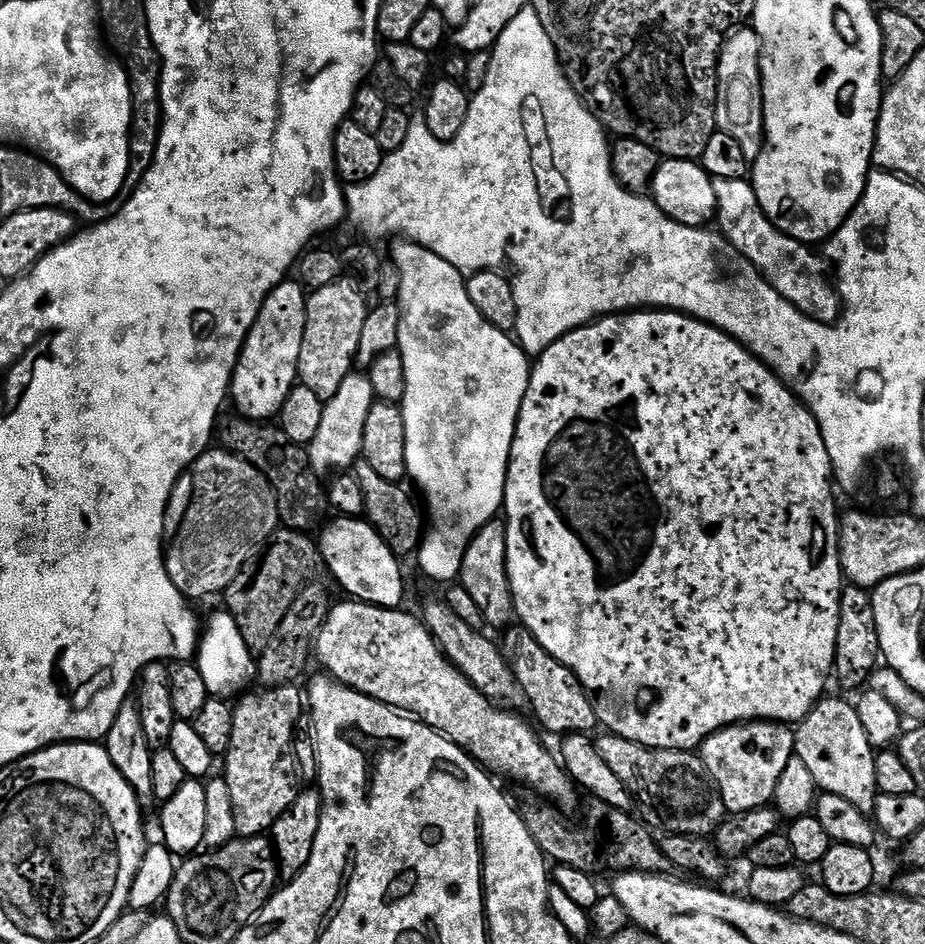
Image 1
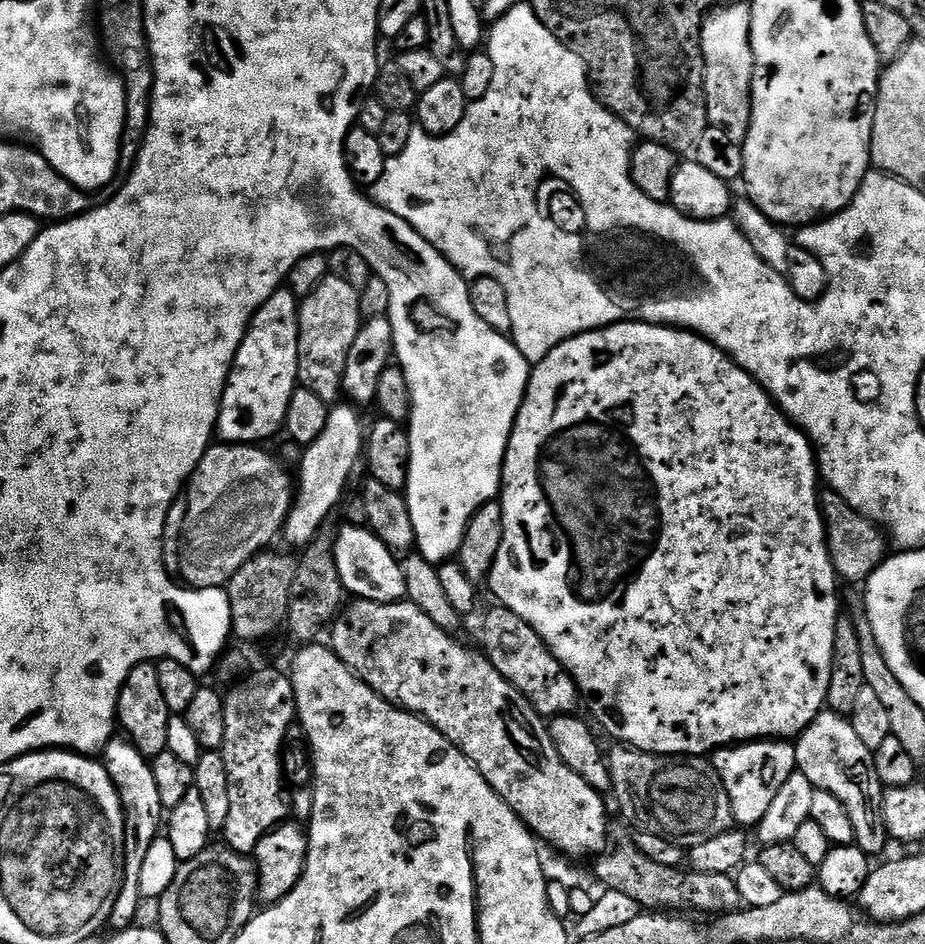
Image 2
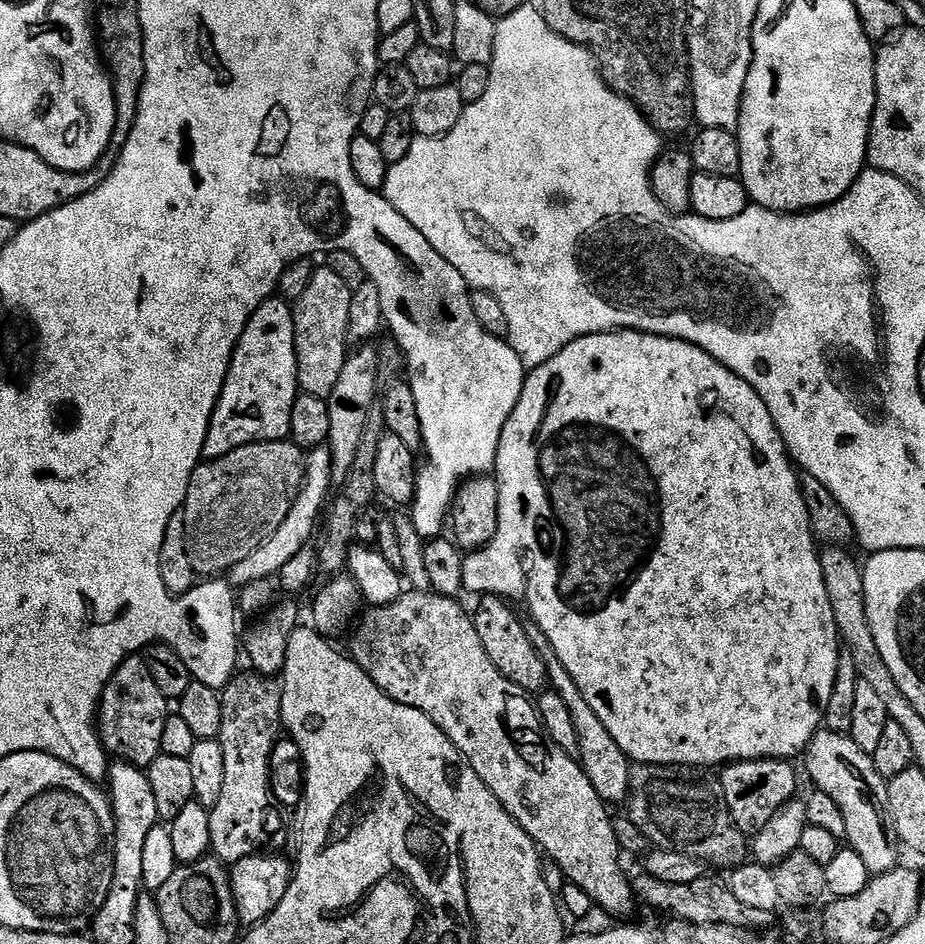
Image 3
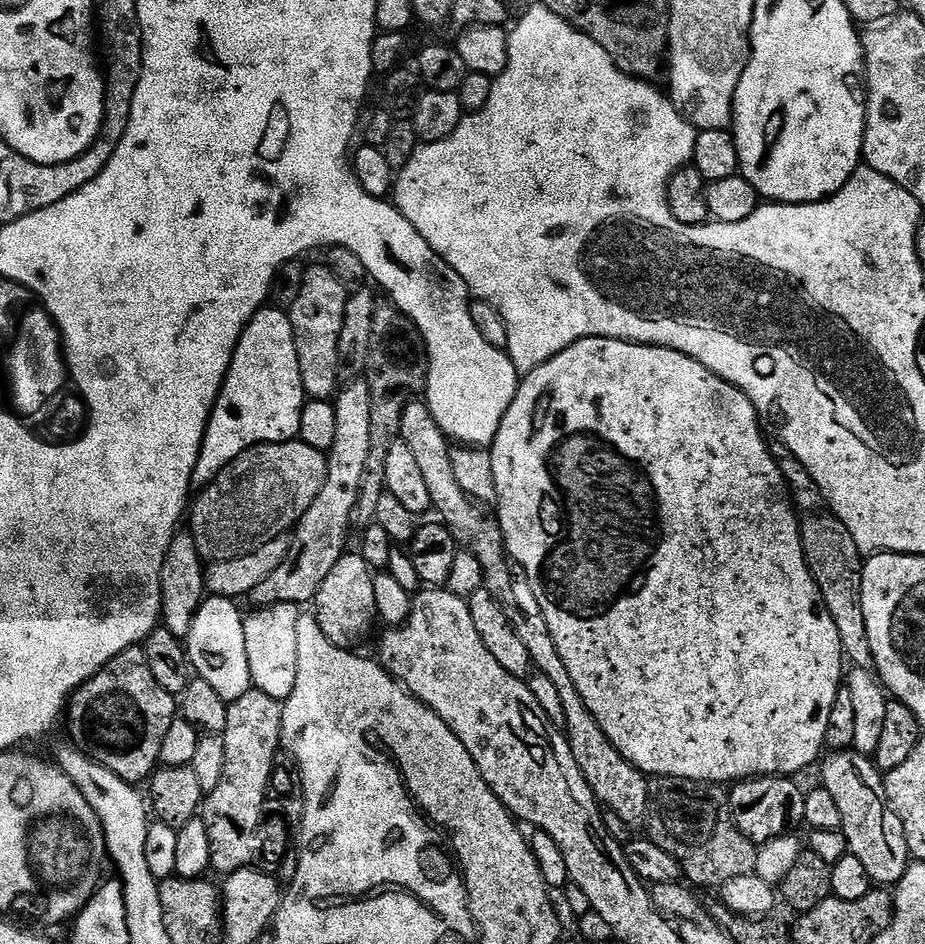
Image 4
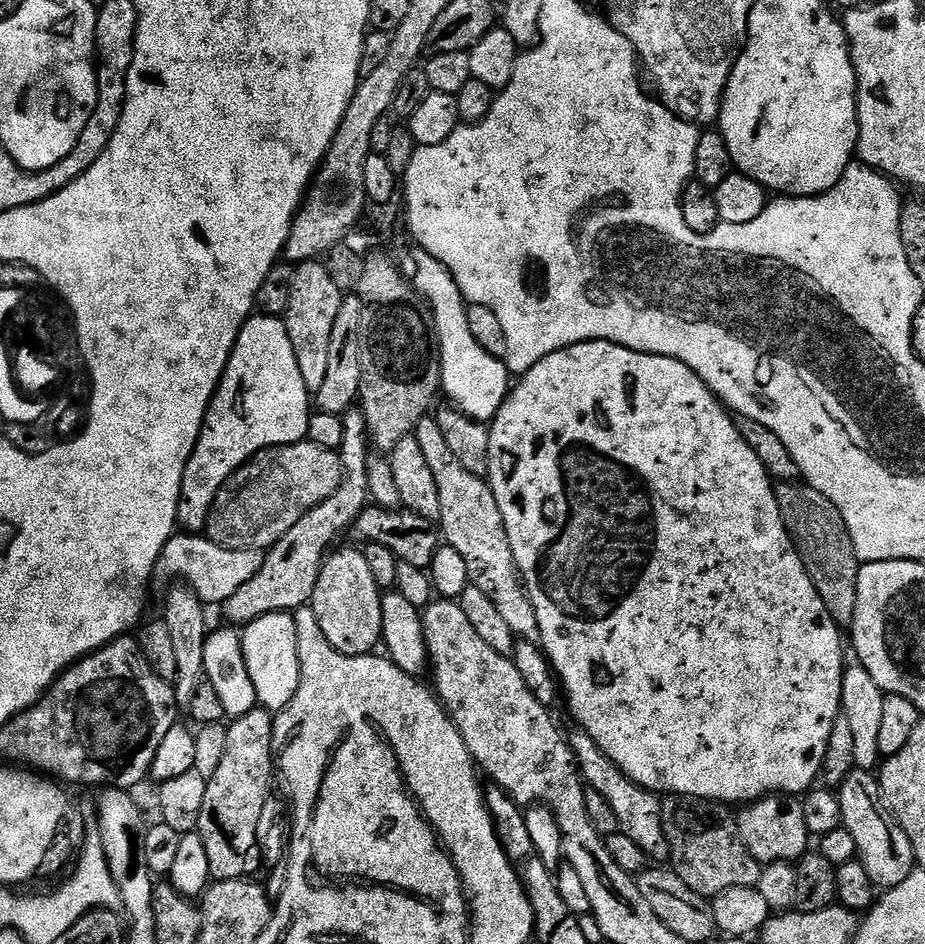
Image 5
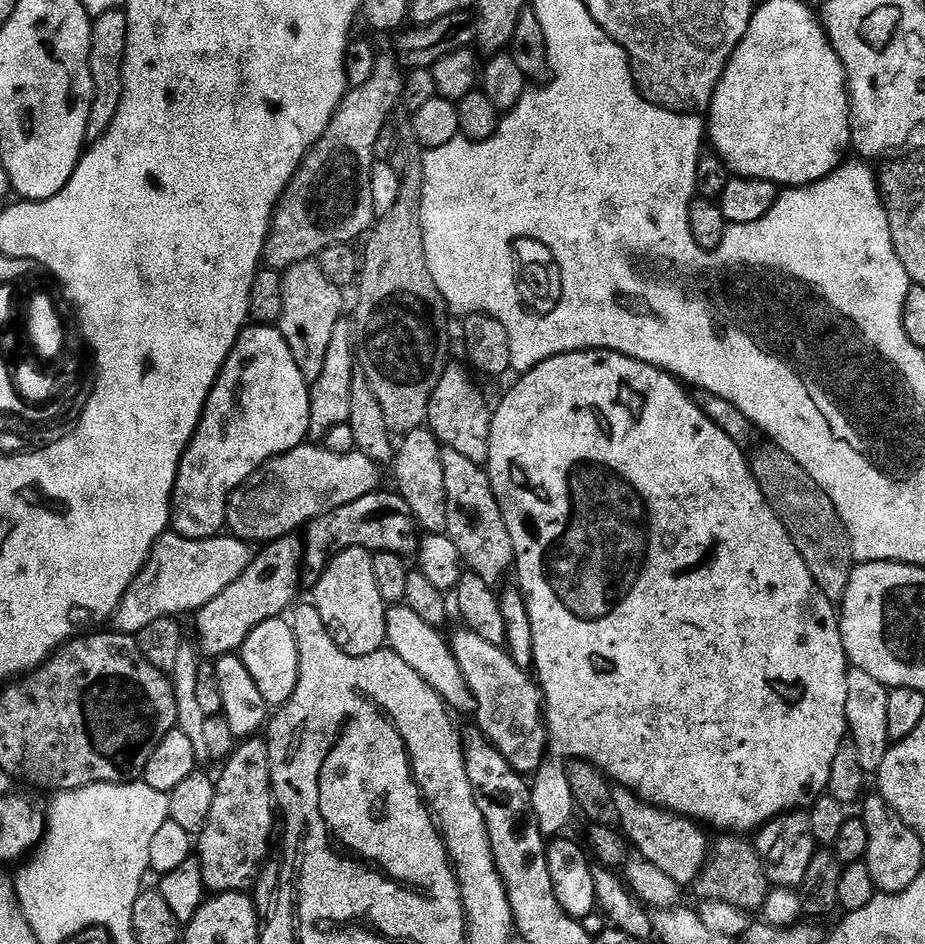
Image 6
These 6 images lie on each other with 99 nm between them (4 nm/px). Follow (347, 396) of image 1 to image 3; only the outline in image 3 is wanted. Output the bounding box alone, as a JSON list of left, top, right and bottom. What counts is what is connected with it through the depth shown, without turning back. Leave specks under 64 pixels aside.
[226,447,333,590]

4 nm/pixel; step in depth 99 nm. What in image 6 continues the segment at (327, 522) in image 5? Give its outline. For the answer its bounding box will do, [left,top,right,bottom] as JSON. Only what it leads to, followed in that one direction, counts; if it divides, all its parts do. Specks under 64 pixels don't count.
[194,534,304,658]

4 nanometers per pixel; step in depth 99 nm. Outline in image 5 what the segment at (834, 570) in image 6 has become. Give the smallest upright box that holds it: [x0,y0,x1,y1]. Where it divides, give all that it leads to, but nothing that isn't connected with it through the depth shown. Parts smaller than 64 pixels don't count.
[776,482,862,626]

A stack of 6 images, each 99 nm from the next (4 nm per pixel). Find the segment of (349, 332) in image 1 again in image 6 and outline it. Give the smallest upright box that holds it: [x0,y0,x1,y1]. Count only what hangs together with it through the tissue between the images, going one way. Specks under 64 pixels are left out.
[278,260,345,386]

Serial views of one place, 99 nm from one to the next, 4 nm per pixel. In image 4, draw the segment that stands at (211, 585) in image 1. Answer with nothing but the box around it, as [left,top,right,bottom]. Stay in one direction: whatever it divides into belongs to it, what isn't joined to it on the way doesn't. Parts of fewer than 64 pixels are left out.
[190,438,327,562]

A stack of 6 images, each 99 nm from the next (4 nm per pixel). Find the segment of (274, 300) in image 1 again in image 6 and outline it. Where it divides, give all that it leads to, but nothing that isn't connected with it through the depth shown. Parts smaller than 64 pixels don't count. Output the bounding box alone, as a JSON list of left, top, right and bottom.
[171,323,310,540]

